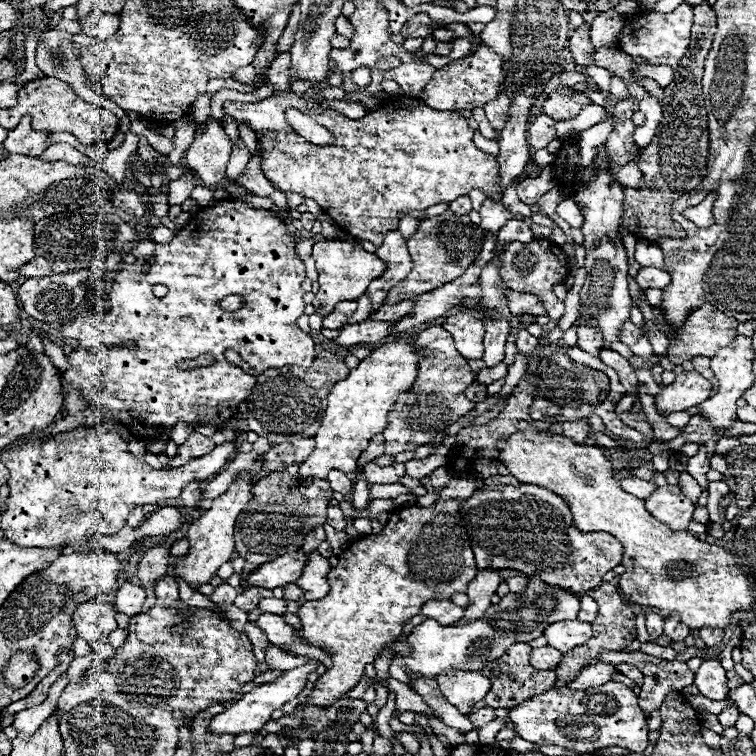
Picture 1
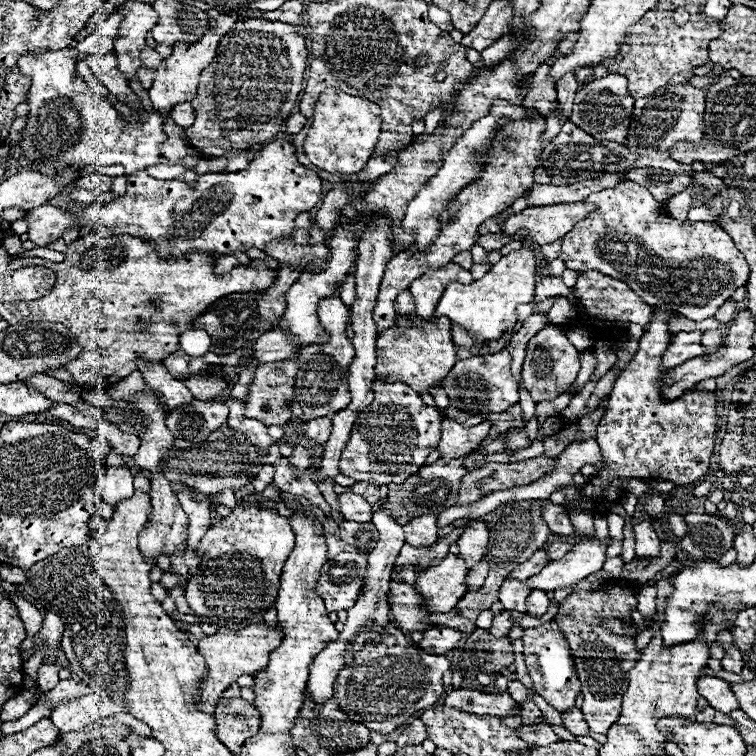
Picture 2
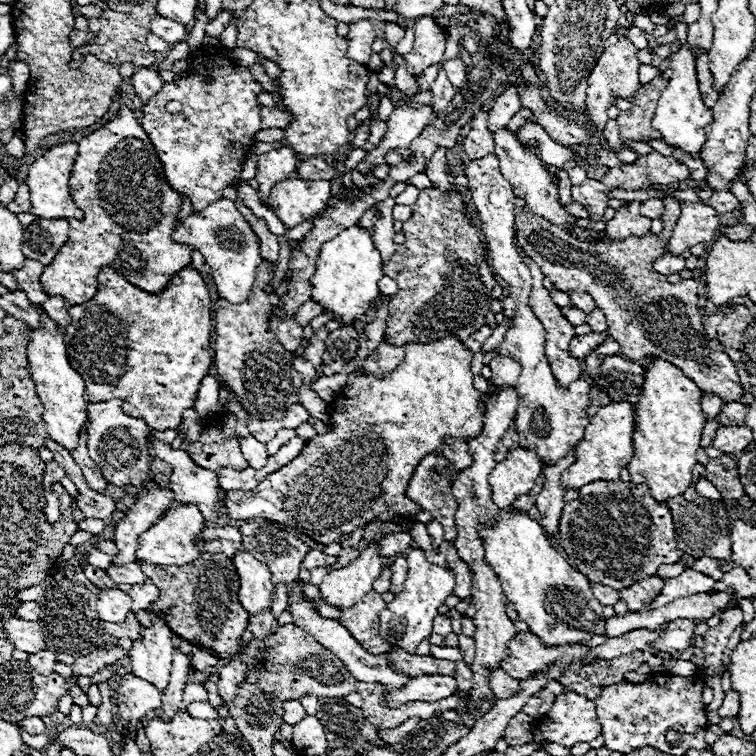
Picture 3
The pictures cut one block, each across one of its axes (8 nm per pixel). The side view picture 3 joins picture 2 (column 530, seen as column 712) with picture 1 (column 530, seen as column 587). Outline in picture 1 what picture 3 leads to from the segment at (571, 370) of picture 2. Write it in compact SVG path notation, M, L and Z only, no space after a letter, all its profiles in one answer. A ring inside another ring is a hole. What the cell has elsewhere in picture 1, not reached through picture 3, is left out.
M536 238L528 244L512 242L504 252L500 274L502 274L506 288L516 290L516 292L534 292L536 296L540 296L548 308L550 320L559 320L560 316L564 314L564 302L552 294L552 286L564 284L566 274L568 274L568 258L562 252L562 248L558 244L554 244L552 240Z

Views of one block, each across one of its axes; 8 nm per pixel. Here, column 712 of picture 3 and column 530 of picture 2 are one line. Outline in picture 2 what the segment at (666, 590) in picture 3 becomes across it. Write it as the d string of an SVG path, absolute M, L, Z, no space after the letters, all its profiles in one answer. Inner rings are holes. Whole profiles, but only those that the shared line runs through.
M596 538L582 540L564 558L546 564L546 568L542 568L538 576L526 580L526 584L532 590L544 592L572 586L582 578L602 570L602 564L606 562L606 550L608 544L602 544Z

